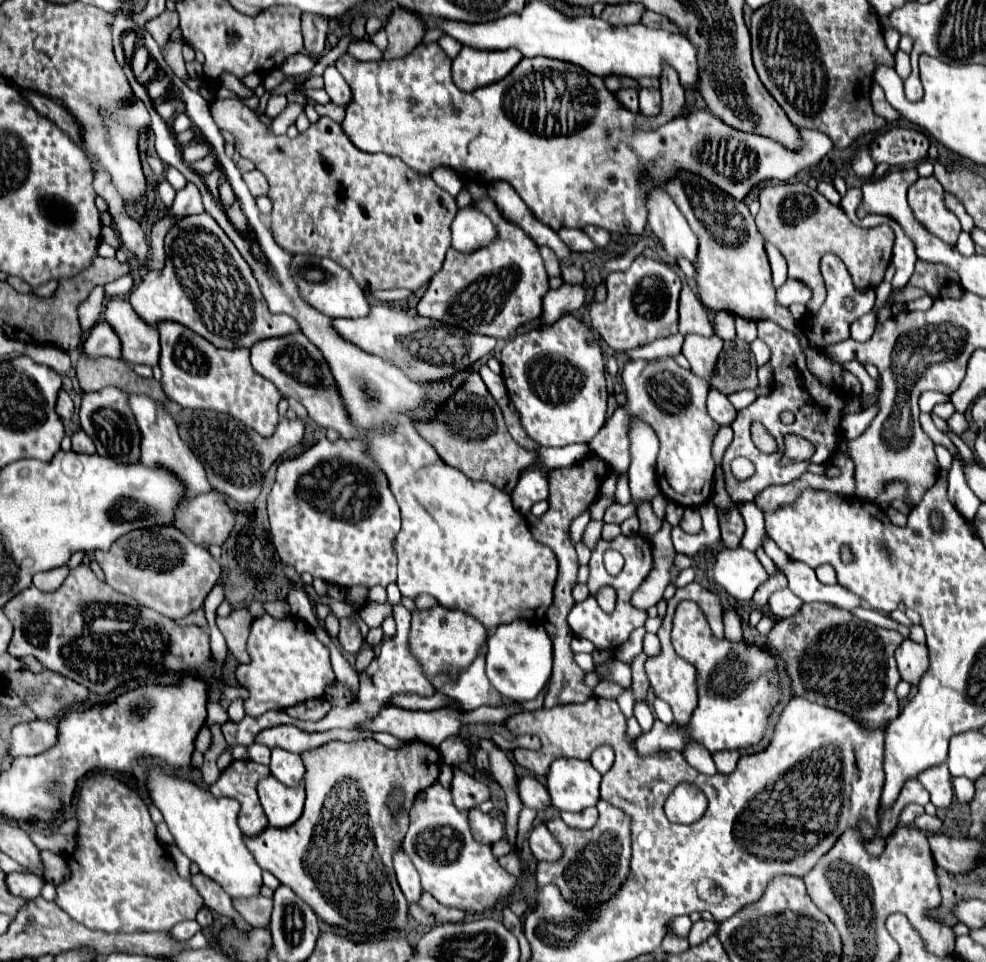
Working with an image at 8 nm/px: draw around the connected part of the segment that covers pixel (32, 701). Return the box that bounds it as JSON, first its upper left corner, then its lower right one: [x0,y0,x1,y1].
[3,670,89,720]

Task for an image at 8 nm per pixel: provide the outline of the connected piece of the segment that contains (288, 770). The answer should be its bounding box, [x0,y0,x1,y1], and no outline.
[269,748,305,786]

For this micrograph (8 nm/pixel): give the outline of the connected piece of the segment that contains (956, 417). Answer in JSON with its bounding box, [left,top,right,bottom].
[947,412,967,434]

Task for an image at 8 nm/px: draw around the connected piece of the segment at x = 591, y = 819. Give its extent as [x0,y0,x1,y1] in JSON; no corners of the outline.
[561,808,597,830]

